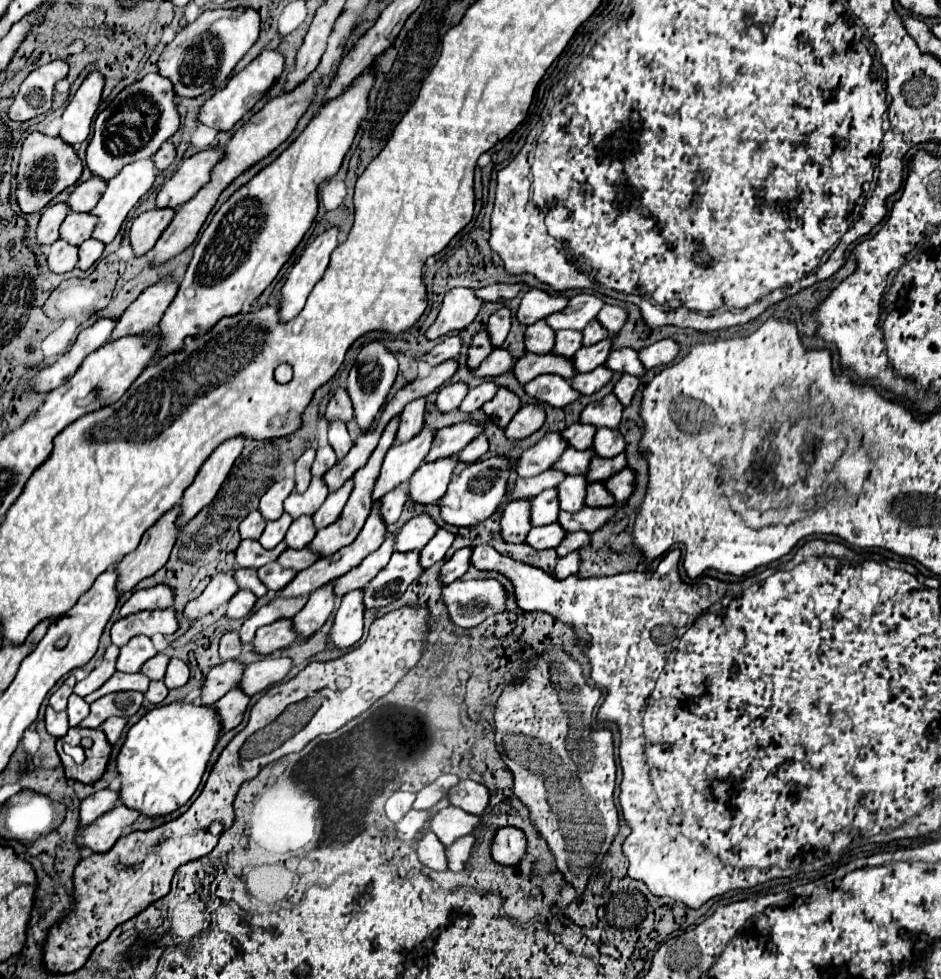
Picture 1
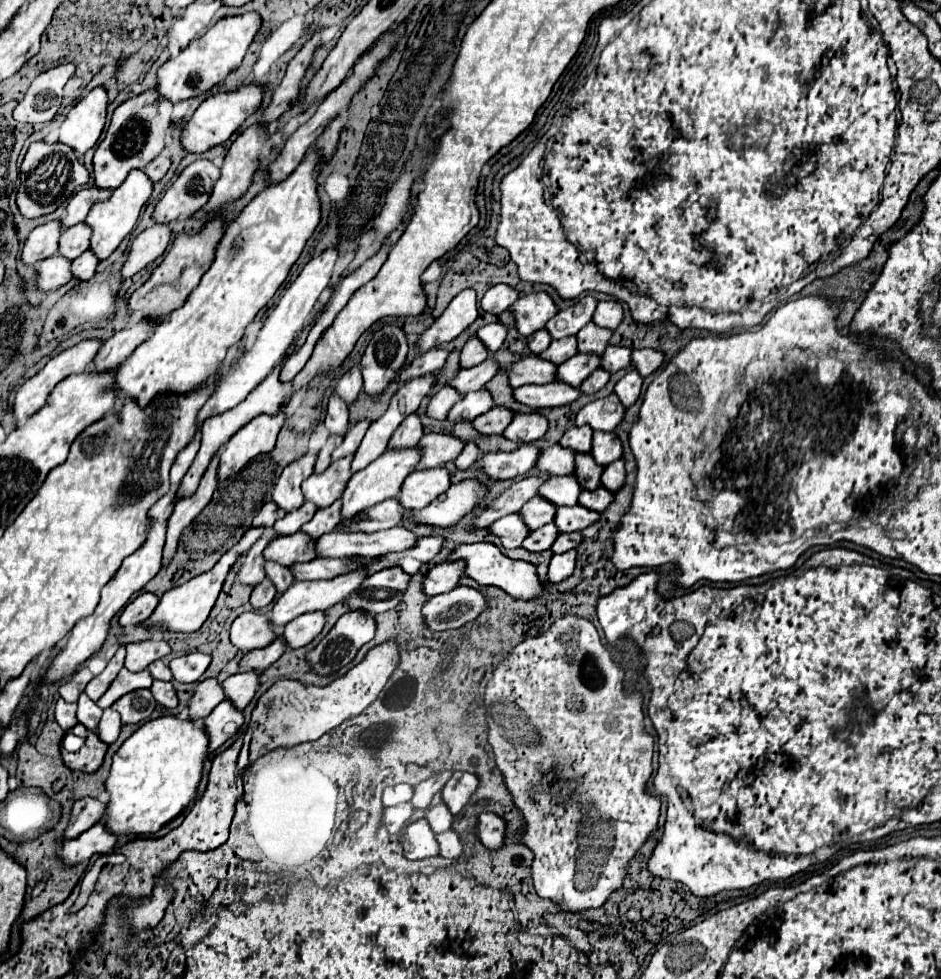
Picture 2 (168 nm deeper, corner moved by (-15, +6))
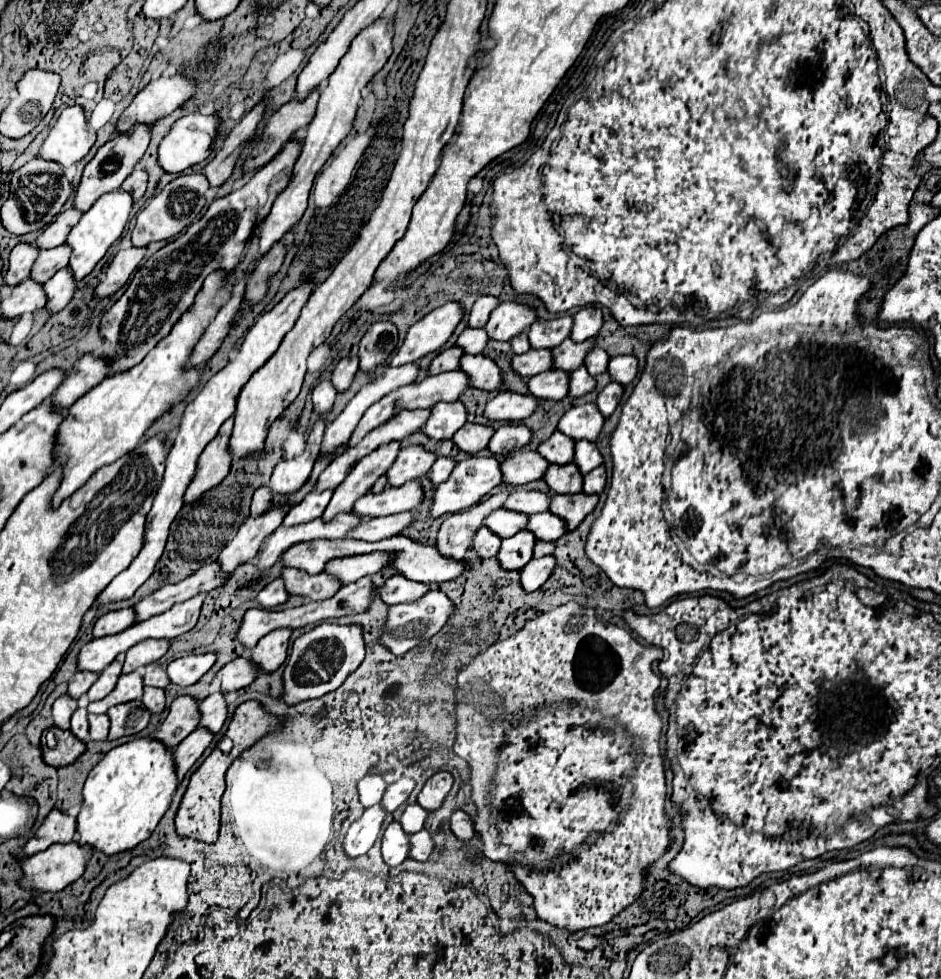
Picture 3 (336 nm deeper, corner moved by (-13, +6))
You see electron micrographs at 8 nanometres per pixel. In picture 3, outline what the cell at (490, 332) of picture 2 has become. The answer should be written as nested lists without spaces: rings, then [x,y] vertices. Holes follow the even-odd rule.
[[[467,327],[467,329],[459,335],[457,345],[463,347],[463,351],[469,353],[469,355],[479,355],[479,353],[483,353],[487,341],[489,341],[489,335],[487,335],[487,331],[485,331],[483,327],[477,327],[477,329]]]

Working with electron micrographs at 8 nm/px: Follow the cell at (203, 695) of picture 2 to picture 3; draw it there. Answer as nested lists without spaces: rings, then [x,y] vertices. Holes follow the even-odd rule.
[[[191,695],[177,697],[169,707],[169,717],[153,735],[159,741],[167,741],[169,747],[177,747],[201,721],[199,701]]]

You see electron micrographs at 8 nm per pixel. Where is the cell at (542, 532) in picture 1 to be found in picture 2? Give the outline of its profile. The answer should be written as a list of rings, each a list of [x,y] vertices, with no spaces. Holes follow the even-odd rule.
[[[543,525],[543,527],[531,531],[525,537],[525,541],[523,541],[521,547],[527,549],[527,551],[531,551],[531,553],[541,553],[545,549],[551,549],[555,537],[557,537],[557,527],[555,525]]]

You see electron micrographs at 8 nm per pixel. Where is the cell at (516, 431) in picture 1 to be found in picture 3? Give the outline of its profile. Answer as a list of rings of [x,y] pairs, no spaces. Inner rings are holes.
[[[509,423],[495,431],[495,435],[489,441],[489,449],[495,455],[509,455],[519,447],[525,447],[531,441],[531,437],[533,437],[533,431],[527,425]]]

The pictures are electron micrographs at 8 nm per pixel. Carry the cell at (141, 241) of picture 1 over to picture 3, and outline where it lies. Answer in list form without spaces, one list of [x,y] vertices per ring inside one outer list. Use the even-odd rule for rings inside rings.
[[[129,247],[129,249],[119,251],[113,257],[113,261],[111,261],[111,265],[109,265],[103,281],[97,285],[95,297],[103,299],[103,297],[113,295],[115,291],[119,291],[129,281],[129,275],[141,263],[141,259],[145,257],[145,253],[147,253],[147,247]]]

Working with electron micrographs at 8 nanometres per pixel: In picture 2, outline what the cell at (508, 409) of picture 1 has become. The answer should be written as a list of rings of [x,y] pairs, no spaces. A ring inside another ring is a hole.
[[[493,407],[487,413],[479,415],[473,421],[473,427],[481,433],[481,435],[501,435],[505,431],[505,427],[511,423],[513,413],[505,407]]]

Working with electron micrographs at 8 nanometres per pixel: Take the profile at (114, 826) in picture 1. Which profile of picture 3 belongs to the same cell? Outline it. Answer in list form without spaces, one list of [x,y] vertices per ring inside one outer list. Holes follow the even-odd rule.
[[[75,841],[67,845],[51,845],[49,849],[25,859],[25,879],[21,885],[37,891],[63,891],[69,883],[77,881],[83,875],[91,855],[93,849],[89,845],[79,845]]]

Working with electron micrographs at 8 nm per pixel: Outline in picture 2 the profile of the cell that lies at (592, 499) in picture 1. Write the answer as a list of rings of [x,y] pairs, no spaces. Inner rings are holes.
[[[595,489],[595,491],[583,491],[579,495],[579,505],[583,505],[585,509],[595,509],[597,513],[601,513],[603,509],[607,509],[607,505],[613,501],[613,493],[609,493],[607,489]]]

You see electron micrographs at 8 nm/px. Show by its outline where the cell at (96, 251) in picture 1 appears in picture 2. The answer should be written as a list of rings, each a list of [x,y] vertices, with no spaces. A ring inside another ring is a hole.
[[[87,251],[87,253],[79,255],[79,257],[73,261],[73,265],[71,265],[71,275],[73,275],[73,279],[77,279],[79,283],[89,281],[89,279],[95,275],[97,265],[99,265],[99,259],[95,257],[95,253],[93,253],[93,251]]]

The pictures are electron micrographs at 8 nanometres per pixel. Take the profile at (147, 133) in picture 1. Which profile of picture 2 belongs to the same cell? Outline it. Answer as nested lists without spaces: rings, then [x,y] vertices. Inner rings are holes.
[[[155,89],[121,103],[113,113],[105,139],[99,143],[93,155],[95,187],[117,189],[127,179],[131,169],[143,169],[151,159],[155,159],[165,147],[165,129],[171,125],[171,111],[173,105],[159,97]]]

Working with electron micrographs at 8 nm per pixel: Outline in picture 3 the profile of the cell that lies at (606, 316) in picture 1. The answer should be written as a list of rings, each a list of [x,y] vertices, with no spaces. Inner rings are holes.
[[[583,307],[575,313],[571,339],[579,343],[589,337],[595,337],[601,327],[603,327],[603,311],[599,307]]]

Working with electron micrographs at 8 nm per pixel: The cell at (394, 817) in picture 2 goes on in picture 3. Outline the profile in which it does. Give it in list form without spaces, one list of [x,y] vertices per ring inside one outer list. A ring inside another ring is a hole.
[[[373,805],[365,809],[363,817],[355,821],[345,835],[343,849],[347,857],[365,855],[371,849],[371,845],[377,841],[377,835],[381,833],[385,817],[387,817],[387,811],[383,809],[383,805]]]

